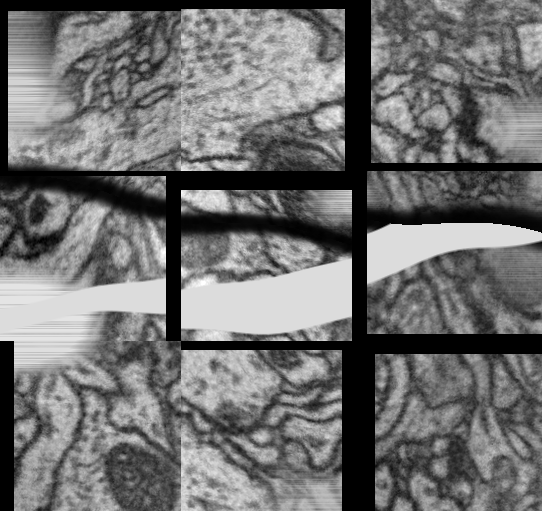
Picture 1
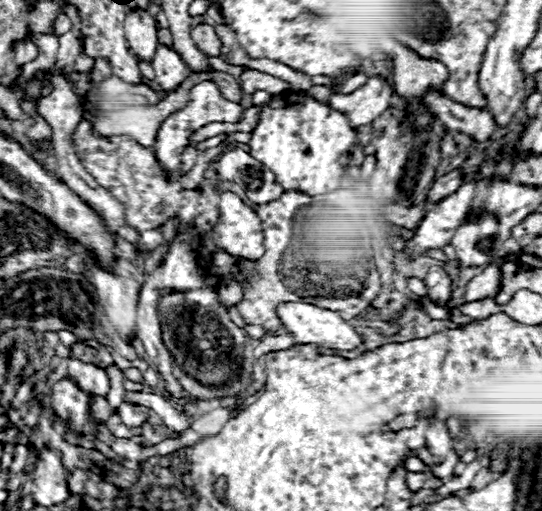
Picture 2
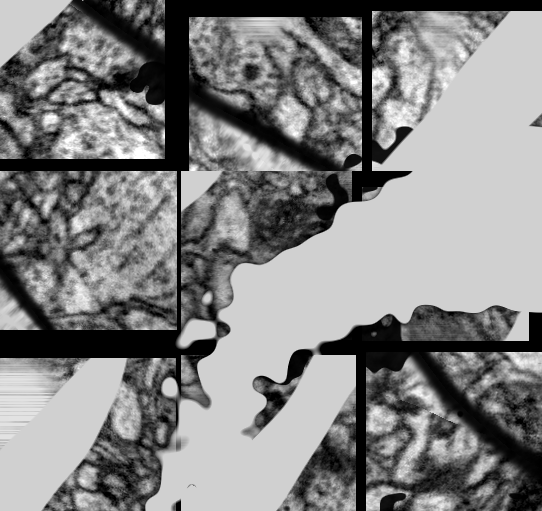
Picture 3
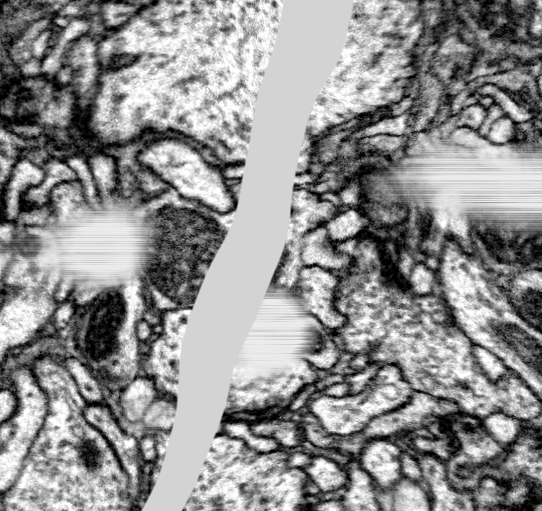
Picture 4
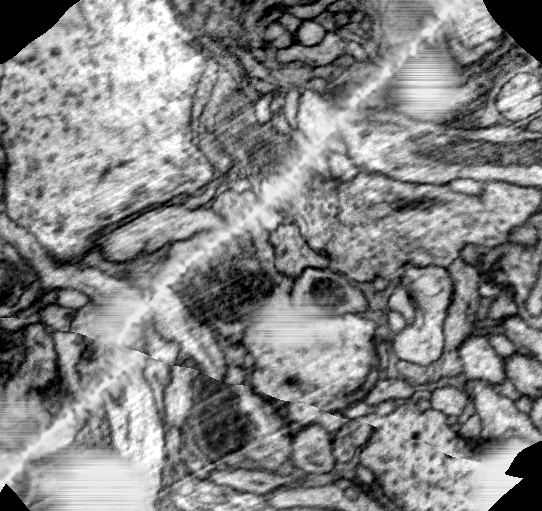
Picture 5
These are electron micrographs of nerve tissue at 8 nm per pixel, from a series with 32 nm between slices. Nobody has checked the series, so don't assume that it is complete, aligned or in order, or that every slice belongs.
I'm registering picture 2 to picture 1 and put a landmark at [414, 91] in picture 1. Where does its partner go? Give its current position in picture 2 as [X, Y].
[161, 435]

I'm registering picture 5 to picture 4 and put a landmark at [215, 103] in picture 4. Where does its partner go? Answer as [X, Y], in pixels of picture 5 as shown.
[143, 175]

